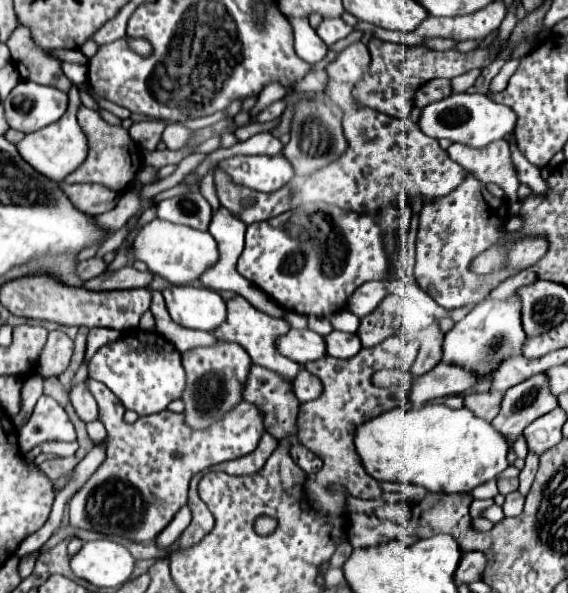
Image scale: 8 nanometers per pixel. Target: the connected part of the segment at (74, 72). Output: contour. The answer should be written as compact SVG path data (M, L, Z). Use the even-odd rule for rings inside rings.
M62 62L62 72L68 76L70 82L82 84L86 82L86 66L82 64L72 64L72 62Z

